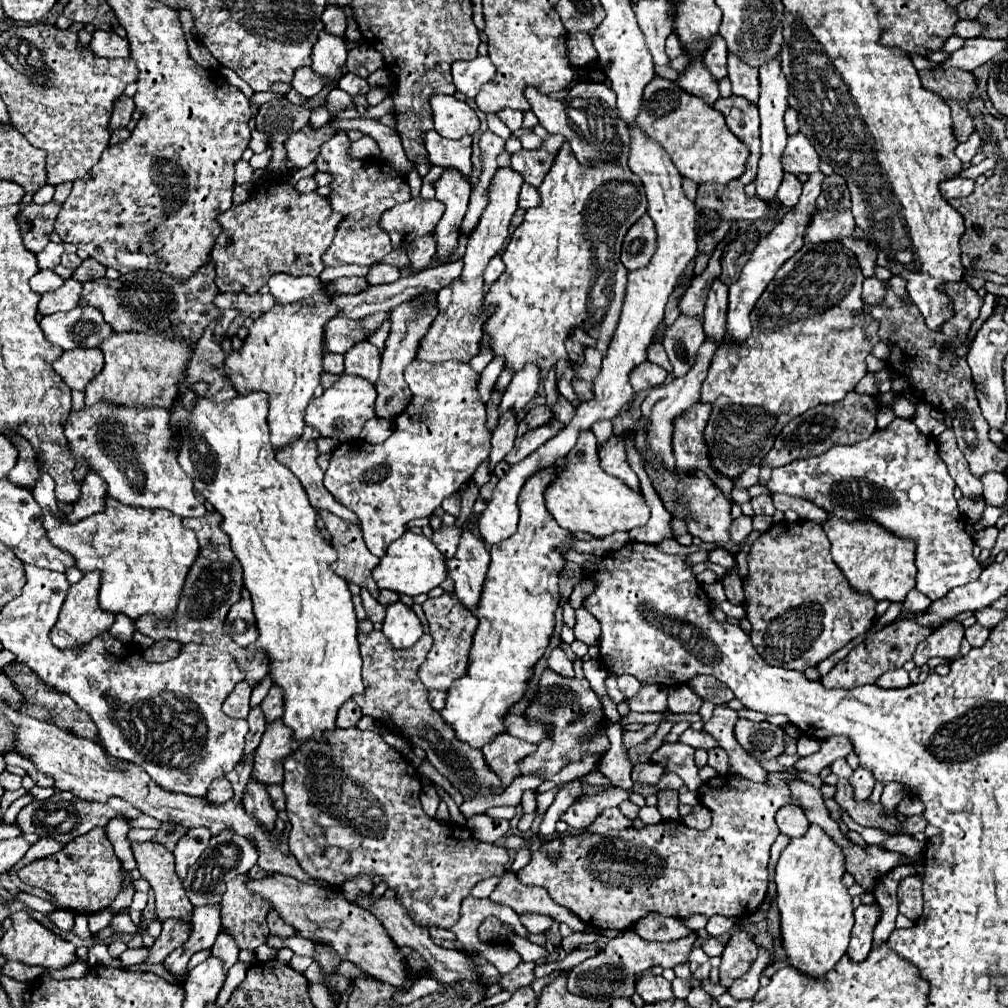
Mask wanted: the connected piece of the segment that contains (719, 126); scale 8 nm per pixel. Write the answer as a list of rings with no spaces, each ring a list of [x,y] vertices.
[[[655,76],[645,88],[643,102],[645,106],[637,116],[637,124],[645,134],[649,134],[649,138],[657,140],[667,150],[675,168],[685,178],[691,178],[697,184],[727,184],[745,172],[749,148],[727,128],[723,114],[713,106],[683,92],[675,82],[659,76]]]

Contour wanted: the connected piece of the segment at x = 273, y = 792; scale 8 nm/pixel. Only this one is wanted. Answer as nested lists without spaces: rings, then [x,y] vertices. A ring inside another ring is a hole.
[[[273,784],[273,786],[267,786],[269,790],[269,796],[271,796],[271,802],[277,810],[285,810],[285,796],[283,796],[283,790],[279,784]]]

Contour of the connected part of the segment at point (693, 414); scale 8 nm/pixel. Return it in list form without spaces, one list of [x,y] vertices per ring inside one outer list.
[[[693,404],[681,416],[673,420],[673,456],[677,470],[693,470],[693,466],[701,466],[705,474],[713,474],[709,466],[709,454],[703,442],[703,428],[709,418],[709,404]]]

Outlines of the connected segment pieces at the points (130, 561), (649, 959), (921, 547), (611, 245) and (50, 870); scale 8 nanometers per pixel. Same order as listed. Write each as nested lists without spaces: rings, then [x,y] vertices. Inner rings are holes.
[[[37,452],[35,462],[39,466],[39,478],[31,492],[37,504],[43,508],[43,526],[47,536],[53,546],[75,556],[81,572],[101,572],[99,604],[107,612],[127,614],[133,620],[147,612],[159,614],[159,618],[171,618],[177,608],[189,566],[195,562],[199,550],[193,530],[181,524],[181,516],[163,508],[133,508],[107,496],[103,512],[71,524],[57,508],[53,478],[41,470],[43,458]]]
[[[635,932],[619,934],[617,938],[609,940],[607,948],[601,950],[597,956],[581,962],[575,966],[567,978],[569,992],[593,1000],[605,1000],[605,998],[631,998],[635,992],[635,980],[653,966],[661,968],[673,968],[679,962],[685,962],[691,948],[695,946],[697,934],[691,934],[687,938],[675,940],[675,942],[649,942],[639,938]]]
[[[895,418],[889,428],[877,430],[871,438],[857,442],[853,446],[833,446],[821,456],[799,458],[781,468],[773,468],[773,476],[769,480],[771,494],[789,494],[799,496],[809,502],[815,502],[821,510],[831,516],[839,516],[845,520],[871,518],[891,530],[901,538],[909,538],[917,542],[917,590],[929,596],[931,600],[943,598],[949,590],[973,582],[977,574],[981,574],[981,564],[973,558],[973,538],[965,532],[963,516],[953,498],[955,482],[947,472],[945,462],[939,458],[937,442],[931,436],[919,432],[919,428],[905,418]]]
[[[563,142],[549,174],[543,178],[537,192],[541,196],[541,204],[533,210],[527,210],[525,220],[515,228],[507,252],[503,254],[507,270],[485,296],[489,306],[497,306],[497,314],[485,322],[483,342],[489,342],[497,356],[505,356],[507,368],[513,372],[519,372],[521,366],[533,362],[541,366],[541,378],[545,378],[547,370],[553,368],[557,360],[569,362],[565,350],[567,334],[571,334],[575,326],[583,326],[597,340],[597,346],[585,348],[583,364],[573,364],[573,388],[579,400],[589,400],[591,382],[601,370],[601,360],[617,328],[625,298],[627,270],[619,260],[621,242],[629,226],[633,226],[633,222],[647,212],[645,190],[641,186],[641,178],[635,176],[627,166],[621,166],[619,162],[599,162],[595,166],[585,166],[573,158],[569,144]]]
[[[99,826],[93,828],[89,834],[65,844],[61,852],[37,858],[31,864],[23,866],[17,876],[27,886],[37,886],[51,892],[57,898],[55,906],[59,910],[73,910],[79,914],[91,914],[109,908],[125,880],[121,862],[113,854],[113,846],[105,834],[105,828]]]

